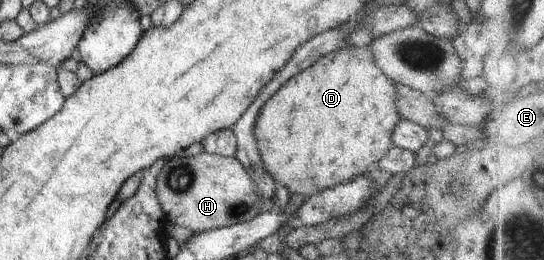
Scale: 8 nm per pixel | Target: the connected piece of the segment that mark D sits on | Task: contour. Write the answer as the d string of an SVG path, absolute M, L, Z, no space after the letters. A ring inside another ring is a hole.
M349 45L343 50L323 55L316 63L313 63L305 70L299 71L293 75L287 82L284 82L262 106L262 109L256 116L254 122L254 137L256 138L256 145L258 153L264 169L270 174L270 177L275 181L276 185L284 185L291 193L298 193L304 198L312 197L319 191L334 187L336 184L343 184L349 182L355 177L364 176L373 166L376 166L379 159L393 146L391 135L392 130L397 126L397 123L402 119L401 115L395 106L395 87L398 86L390 78L388 78L379 67L374 63L371 47L366 46L359 48Z

